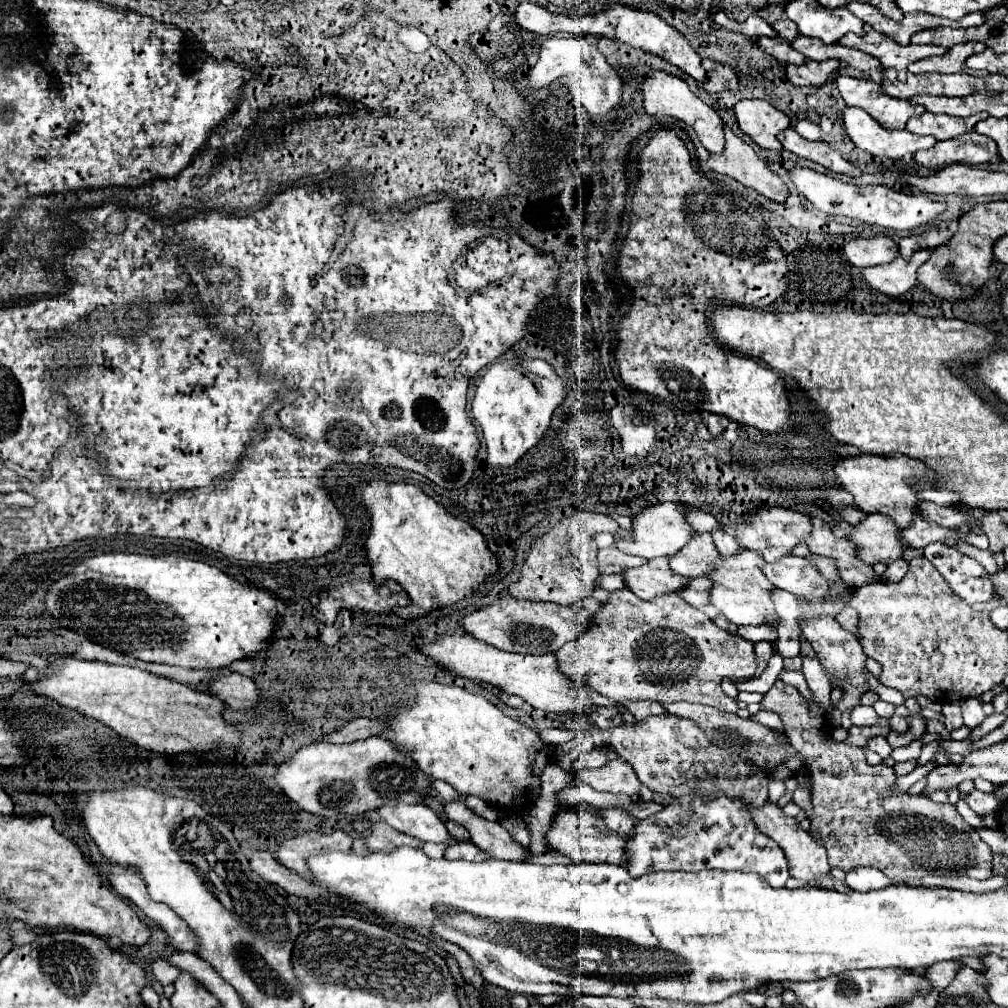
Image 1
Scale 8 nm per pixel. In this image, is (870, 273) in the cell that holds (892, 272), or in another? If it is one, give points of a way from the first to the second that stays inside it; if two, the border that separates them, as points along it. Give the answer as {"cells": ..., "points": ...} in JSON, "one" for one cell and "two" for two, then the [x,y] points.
{"cells":"one","points":[[881,274]]}

